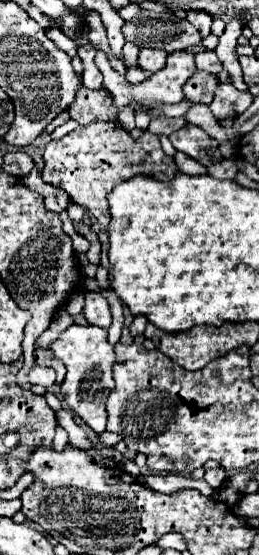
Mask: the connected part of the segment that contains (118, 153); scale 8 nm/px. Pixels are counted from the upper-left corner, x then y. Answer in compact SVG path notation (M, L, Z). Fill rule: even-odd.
M93 122L91 126L77 126L73 132L63 136L61 140L51 140L45 148L45 168L43 180L47 184L63 188L69 198L85 206L89 214L95 218L99 230L107 230L109 224L109 204L107 194L123 180L133 176L147 175L169 182L175 176L177 166L173 158L165 156L159 144L159 136L151 132L143 132L139 140L133 140L129 132L125 132L117 122ZM141 156L141 158L139 158ZM149 156L149 158L143 158ZM153 156L153 158L151 158Z

